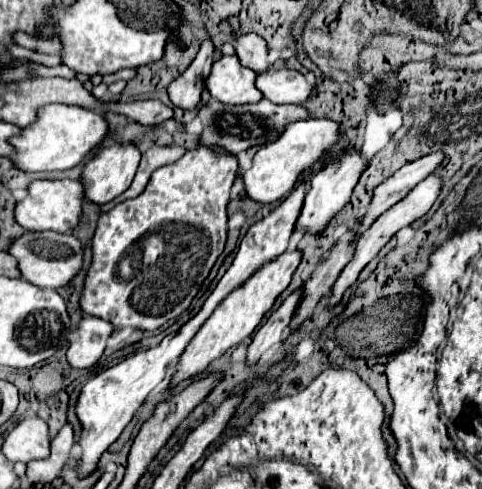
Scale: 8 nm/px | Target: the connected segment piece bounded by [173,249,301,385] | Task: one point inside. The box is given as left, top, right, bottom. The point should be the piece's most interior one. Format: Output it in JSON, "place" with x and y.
{"place":[236,317]}

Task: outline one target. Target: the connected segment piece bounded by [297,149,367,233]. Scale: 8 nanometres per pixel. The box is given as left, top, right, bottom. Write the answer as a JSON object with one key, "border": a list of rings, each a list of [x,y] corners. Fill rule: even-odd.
{"border":[[[345,149],[339,157],[327,159],[325,165],[311,179],[311,185],[309,185],[307,195],[305,195],[305,203],[303,203],[301,215],[297,219],[297,229],[309,231],[309,233],[323,231],[327,227],[329,219],[349,203],[353,187],[357,185],[361,173],[365,169],[367,169],[367,161],[355,149]]]}

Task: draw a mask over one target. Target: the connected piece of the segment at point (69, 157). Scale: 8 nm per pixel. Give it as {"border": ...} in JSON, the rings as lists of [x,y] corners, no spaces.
{"border":[[[45,105],[37,111],[37,119],[9,139],[13,153],[11,163],[19,171],[63,171],[85,161],[89,151],[97,147],[107,133],[105,119],[75,105]]]}

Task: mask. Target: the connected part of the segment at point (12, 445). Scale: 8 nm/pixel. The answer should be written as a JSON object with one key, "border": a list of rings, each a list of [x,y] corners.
{"border":[[[29,417],[19,421],[5,437],[1,453],[11,463],[29,463],[33,459],[43,459],[49,455],[49,433],[47,423],[39,417]]]}

